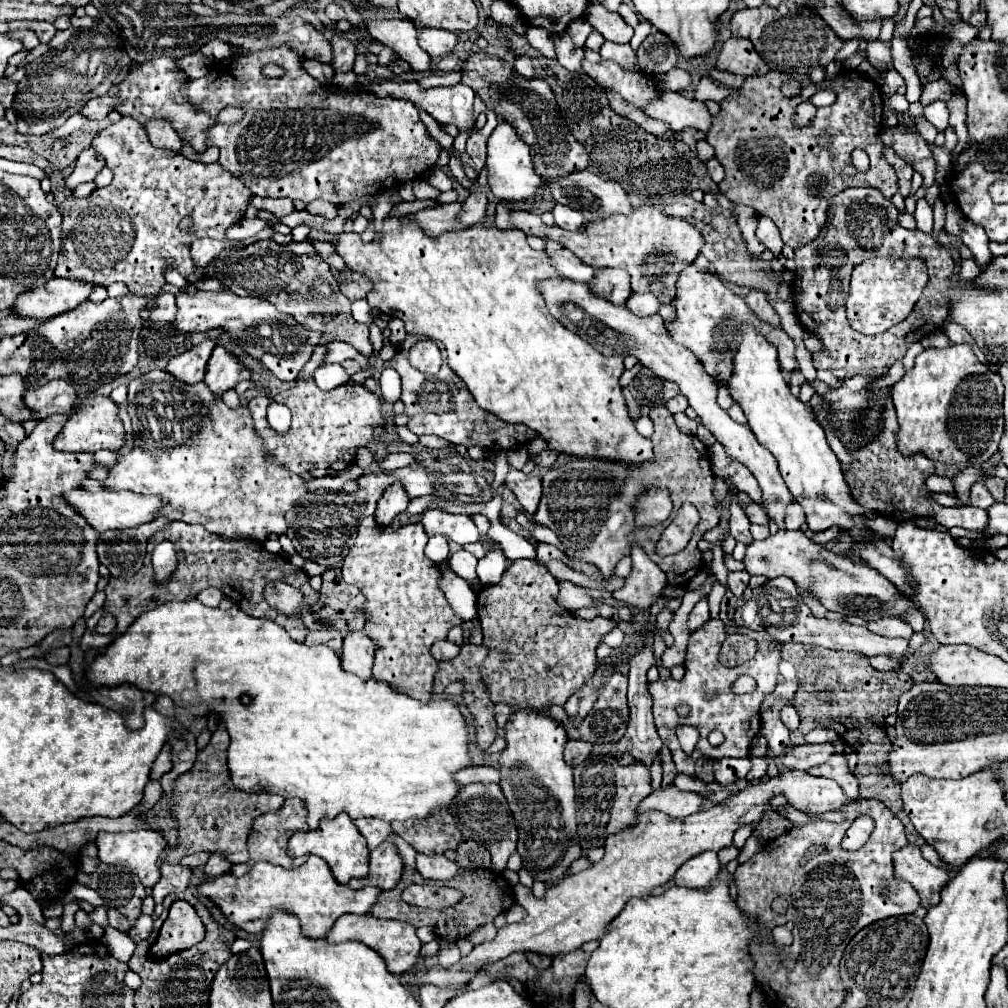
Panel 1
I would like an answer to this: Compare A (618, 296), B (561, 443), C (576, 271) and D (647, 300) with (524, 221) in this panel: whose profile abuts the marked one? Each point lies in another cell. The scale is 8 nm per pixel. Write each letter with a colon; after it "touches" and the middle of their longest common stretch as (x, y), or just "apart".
A: touches (625, 270)
B: touches (519, 230)
C: touches (580, 258)
D: touches (649, 292)

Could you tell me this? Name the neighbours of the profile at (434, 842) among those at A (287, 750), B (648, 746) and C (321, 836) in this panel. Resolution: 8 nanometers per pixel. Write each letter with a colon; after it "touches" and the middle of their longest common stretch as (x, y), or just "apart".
A: touches (420, 819)
B: apart
C: apart

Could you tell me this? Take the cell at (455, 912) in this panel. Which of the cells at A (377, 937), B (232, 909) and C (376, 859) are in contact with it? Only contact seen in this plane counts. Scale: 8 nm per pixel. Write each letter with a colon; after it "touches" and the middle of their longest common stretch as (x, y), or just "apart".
A: touches (393, 918)
B: touches (375, 902)
C: touches (397, 883)

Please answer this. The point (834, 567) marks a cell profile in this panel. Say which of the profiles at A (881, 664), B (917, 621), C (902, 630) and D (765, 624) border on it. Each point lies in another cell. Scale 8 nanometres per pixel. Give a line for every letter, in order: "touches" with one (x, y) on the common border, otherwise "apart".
A: apart
B: touches (909, 611)
C: touches (884, 618)
D: touches (789, 578)

